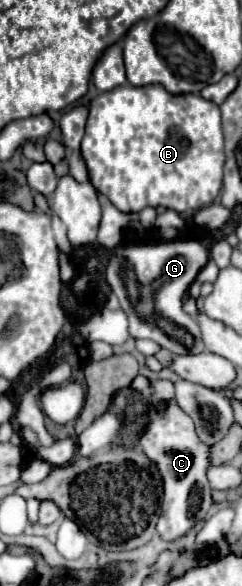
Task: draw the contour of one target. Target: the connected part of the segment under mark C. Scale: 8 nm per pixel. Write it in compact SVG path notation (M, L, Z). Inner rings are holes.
M167 380L153 384L149 404L149 426L143 432L139 446L145 452L145 456L159 466L165 484L165 500L157 532L167 542L183 538L197 522L205 518L205 514L211 508L211 486L205 476L209 468L209 446L201 444L201 440L197 438L191 418L177 406L173 398L173 386ZM161 400L167 402L167 408L163 412L157 412L153 402Z

